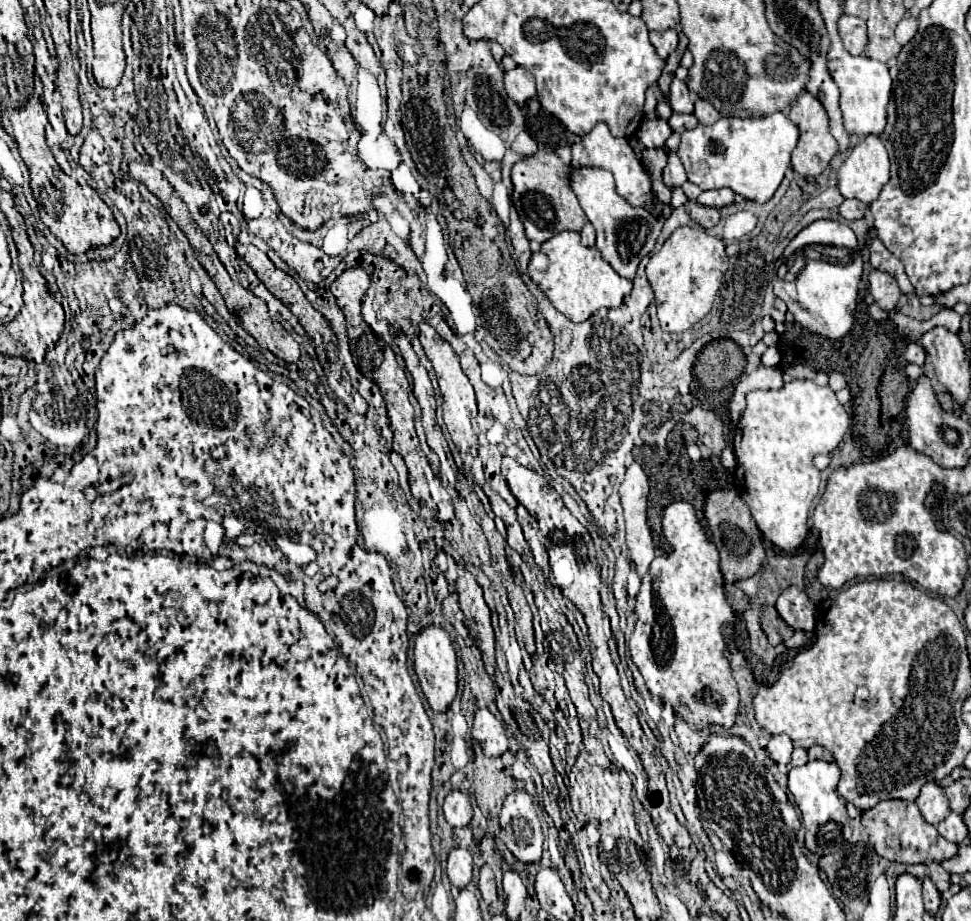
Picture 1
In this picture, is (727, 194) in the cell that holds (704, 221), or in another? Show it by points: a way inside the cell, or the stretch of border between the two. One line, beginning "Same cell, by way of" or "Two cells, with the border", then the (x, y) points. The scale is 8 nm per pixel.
Two cells, with the border (697, 200), (699, 203), (701, 203), (701, 205), (708, 205), (709, 207), (716, 207), (722, 210)

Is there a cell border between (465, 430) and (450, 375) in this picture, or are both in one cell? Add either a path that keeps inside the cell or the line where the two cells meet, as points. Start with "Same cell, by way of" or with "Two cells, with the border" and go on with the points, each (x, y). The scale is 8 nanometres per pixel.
Same cell, by way of (455, 403)

